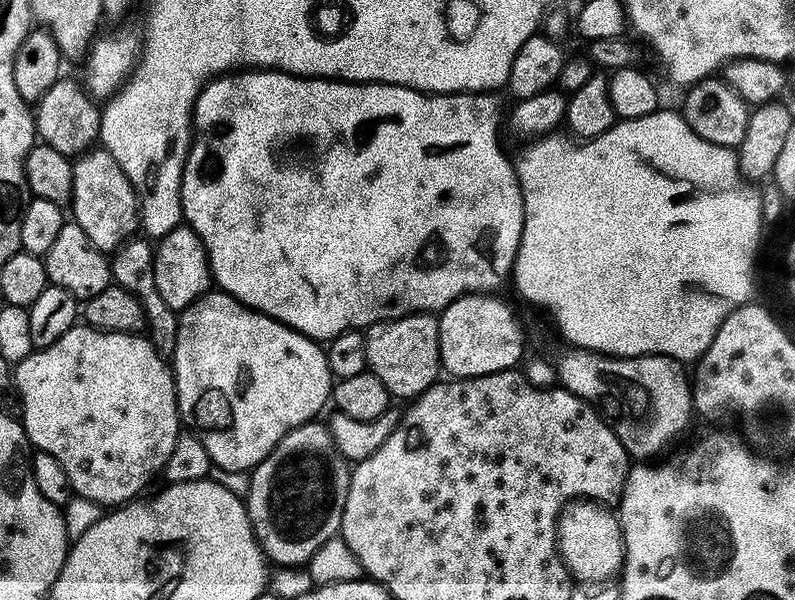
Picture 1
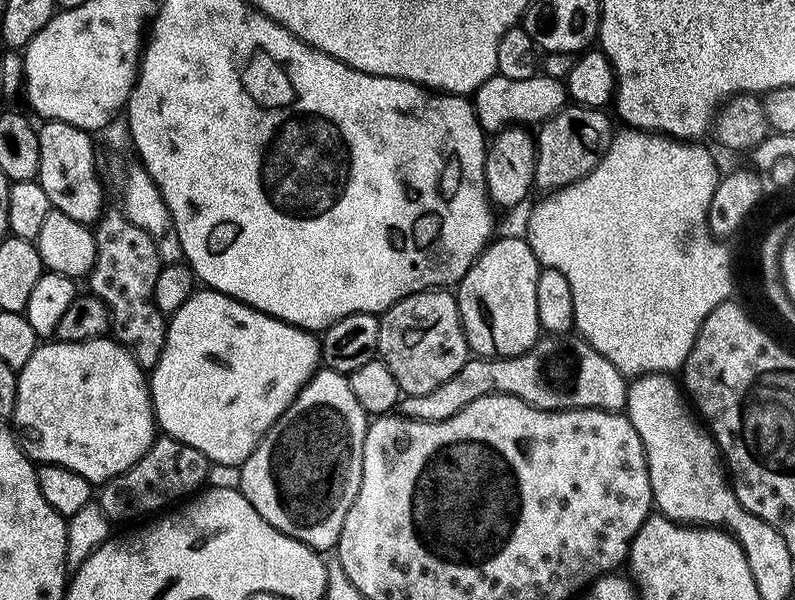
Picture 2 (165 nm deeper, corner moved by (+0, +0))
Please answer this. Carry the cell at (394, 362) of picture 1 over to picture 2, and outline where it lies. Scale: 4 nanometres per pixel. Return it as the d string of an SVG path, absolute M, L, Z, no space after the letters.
M430 288L387 308L380 316L376 351L390 366L390 374L394 374L404 396L426 394L442 386L446 378L454 378L470 358L455 295L444 288Z

